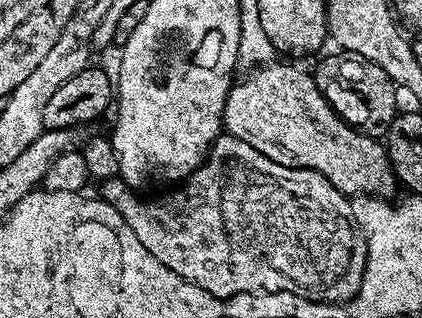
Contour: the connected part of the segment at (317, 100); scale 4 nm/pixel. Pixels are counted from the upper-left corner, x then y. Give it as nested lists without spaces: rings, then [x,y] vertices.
[[[271,62],[266,65],[261,65],[257,67],[253,74],[254,76],[240,82],[240,80],[235,81],[231,88],[229,89],[228,96],[224,101],[224,117],[222,119],[223,129],[232,134],[236,139],[242,139],[246,141],[246,144],[250,144],[258,152],[262,152],[263,155],[270,160],[274,160],[275,163],[282,164],[283,166],[288,166],[290,160],[288,155],[292,156],[295,161],[293,163],[300,167],[301,169],[312,169],[318,171],[320,175],[326,176],[328,180],[339,191],[345,194],[345,196],[354,196],[357,194],[370,194],[375,197],[388,198],[393,192],[395,186],[398,186],[398,180],[395,176],[395,171],[391,166],[391,162],[388,158],[387,147],[380,141],[380,143],[373,138],[373,135],[366,133],[365,131],[357,132],[356,129],[352,128],[348,123],[344,122],[337,114],[337,112],[332,108],[331,104],[328,102],[327,98],[324,96],[323,92],[320,90],[319,86],[316,84],[315,80],[302,68],[294,66],[292,64],[278,64],[279,62]]]

